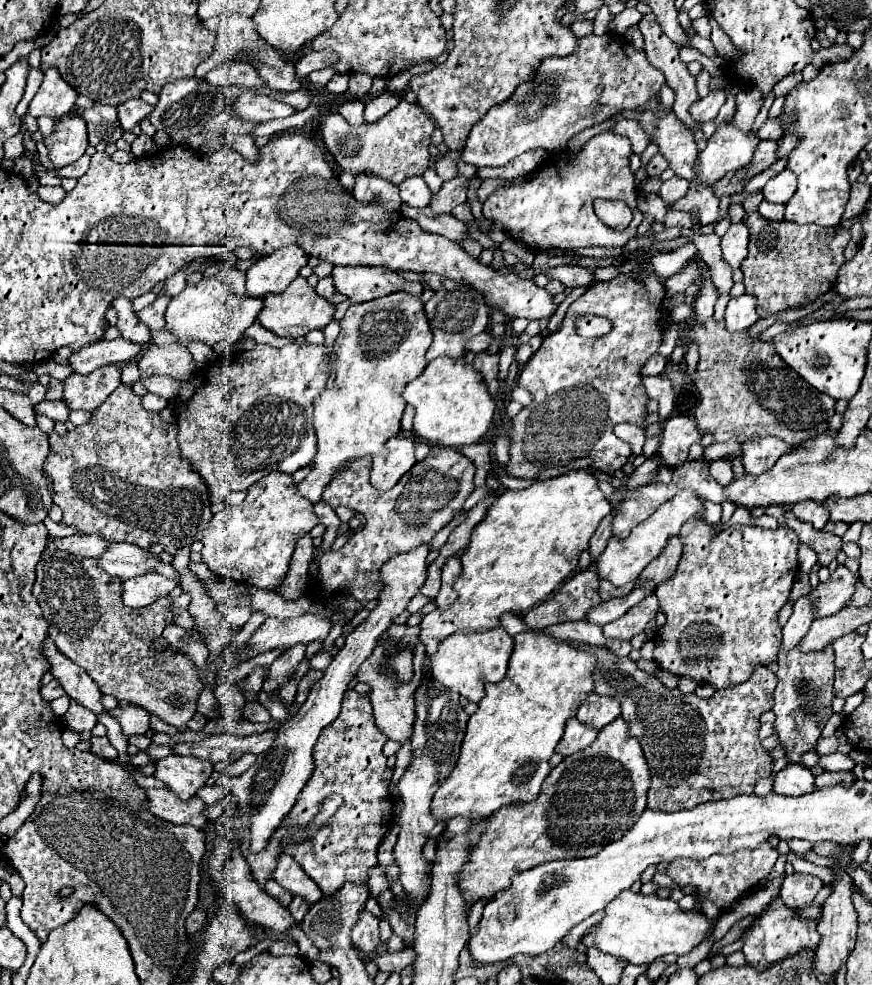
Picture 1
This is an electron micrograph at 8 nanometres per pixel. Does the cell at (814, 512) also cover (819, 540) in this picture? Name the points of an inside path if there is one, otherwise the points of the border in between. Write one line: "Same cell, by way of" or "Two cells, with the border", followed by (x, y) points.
Two cells, with the border (789, 507), (790, 510), (794, 513), (794, 516), (797, 517), (798, 520), (810, 523), (811, 525), (813, 525), (815, 529), (823, 530)

